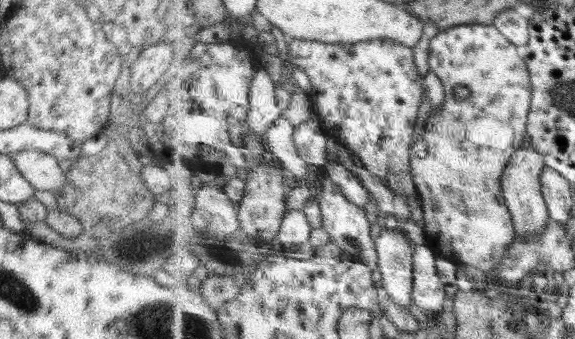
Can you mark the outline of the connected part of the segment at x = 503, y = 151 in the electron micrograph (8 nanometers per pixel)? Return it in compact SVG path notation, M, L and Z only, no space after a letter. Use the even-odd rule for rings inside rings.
M467 24L441 31L431 39L430 51L430 67L442 80L446 97L443 106L434 109L433 116L426 121L425 133L412 149L412 169L426 222L426 244L434 248L439 257L459 265L473 265L485 272L497 270L503 265L511 243L515 243L518 237L514 213L507 205L502 181L511 159L523 149L528 137L534 101L530 67L522 49L495 25ZM459 86L469 87L471 99L459 101L455 97L455 89Z

